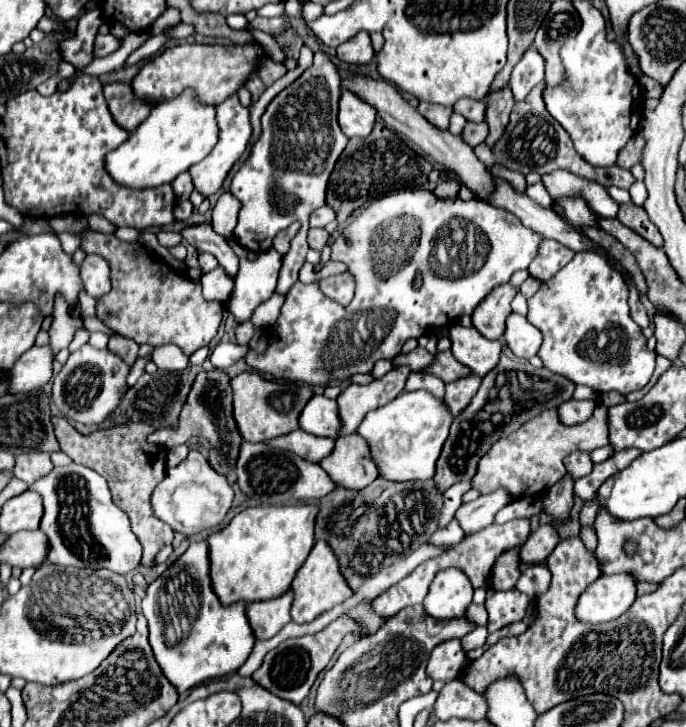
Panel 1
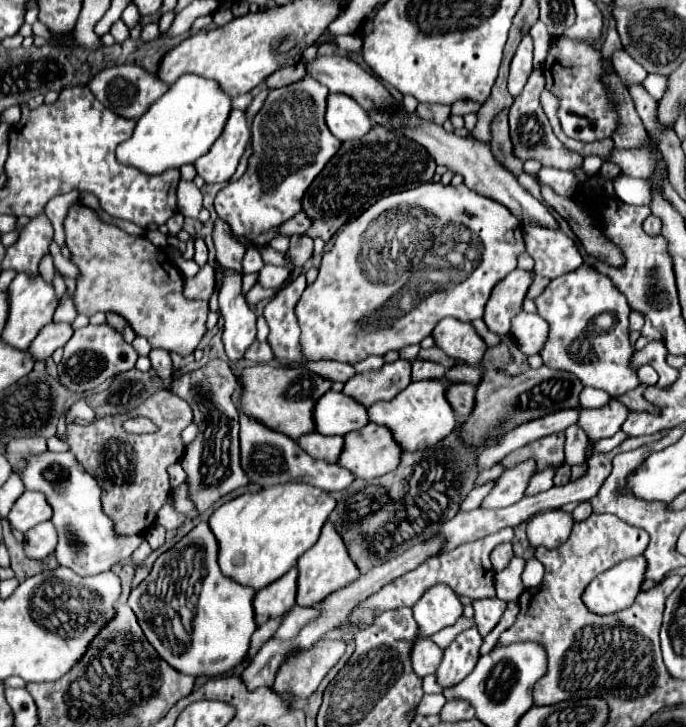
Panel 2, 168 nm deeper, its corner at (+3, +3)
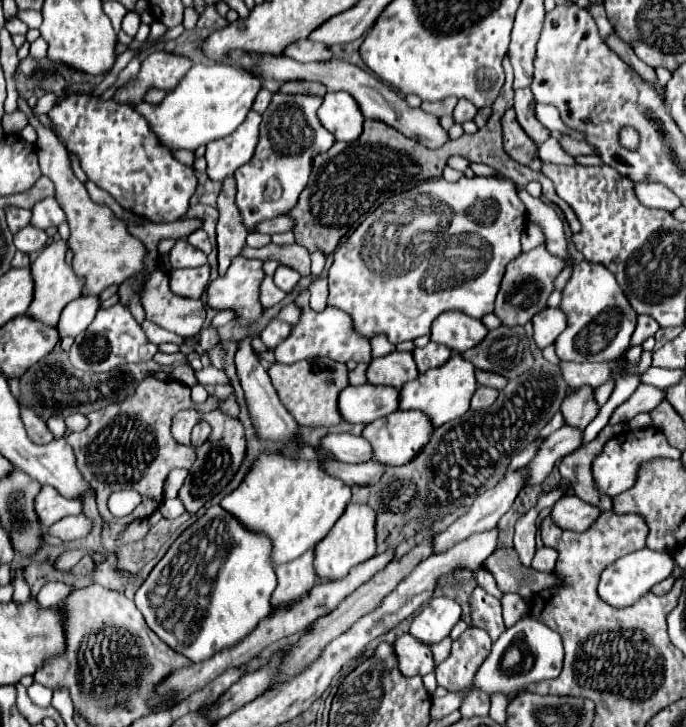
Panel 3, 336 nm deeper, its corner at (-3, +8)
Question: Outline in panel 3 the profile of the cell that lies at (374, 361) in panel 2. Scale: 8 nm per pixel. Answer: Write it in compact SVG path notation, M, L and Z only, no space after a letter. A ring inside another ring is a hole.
M307 289L295 297L295 305L301 309L299 323L293 325L289 337L273 349L275 359L279 363L291 365L291 363L297 363L303 359L313 359L313 357L329 357L329 359L335 359L341 363L347 363L347 361L369 363L373 359L369 341L365 341L363 337L359 337L353 331L353 323L351 323L351 317L347 313L343 313L339 309L325 309L321 313L313 311L309 307L309 291Z

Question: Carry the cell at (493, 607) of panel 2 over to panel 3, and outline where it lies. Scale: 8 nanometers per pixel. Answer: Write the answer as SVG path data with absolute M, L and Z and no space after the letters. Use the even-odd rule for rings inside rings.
M475 587L469 601L471 601L471 625L485 629L489 637L495 641L505 631L499 599L487 595L481 587Z

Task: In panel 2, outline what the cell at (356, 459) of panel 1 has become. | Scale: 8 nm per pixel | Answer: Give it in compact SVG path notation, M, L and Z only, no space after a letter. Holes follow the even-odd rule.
M367 424L361 430L345 434L345 450L339 458L357 478L377 478L395 470L401 462L401 446L387 426Z

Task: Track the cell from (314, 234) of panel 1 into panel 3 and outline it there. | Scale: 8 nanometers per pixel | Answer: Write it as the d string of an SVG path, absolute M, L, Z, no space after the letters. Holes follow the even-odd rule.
M269 243L261 249L251 249L251 247L243 247L241 255L245 257L255 257L255 259L261 259L261 261L267 261L267 259L275 259L295 271L299 271L303 277L309 277L311 275L311 261L309 261L309 251L303 249L301 245L293 243L293 245L275 245L275 243Z

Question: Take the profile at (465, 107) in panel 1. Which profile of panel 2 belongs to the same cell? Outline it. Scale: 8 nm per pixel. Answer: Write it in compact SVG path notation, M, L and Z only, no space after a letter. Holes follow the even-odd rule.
M459 100L451 106L451 114L457 114L457 116L465 116L469 112L477 112L479 110L479 104L471 102L471 100Z

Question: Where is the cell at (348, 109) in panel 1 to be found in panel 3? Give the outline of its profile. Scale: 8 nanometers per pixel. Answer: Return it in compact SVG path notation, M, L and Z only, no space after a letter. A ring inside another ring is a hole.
M327 93L317 115L337 141L355 141L363 133L363 113L359 113L359 107L349 93Z

